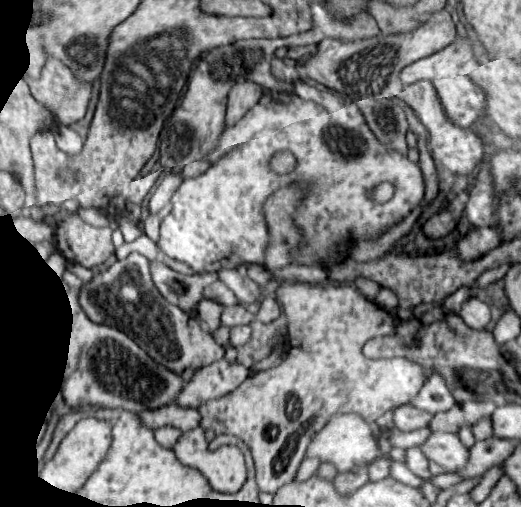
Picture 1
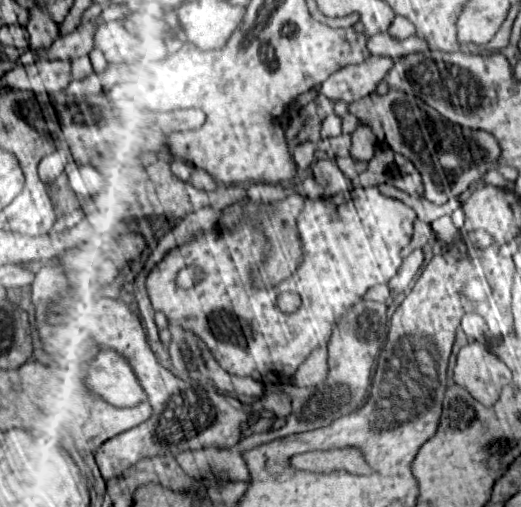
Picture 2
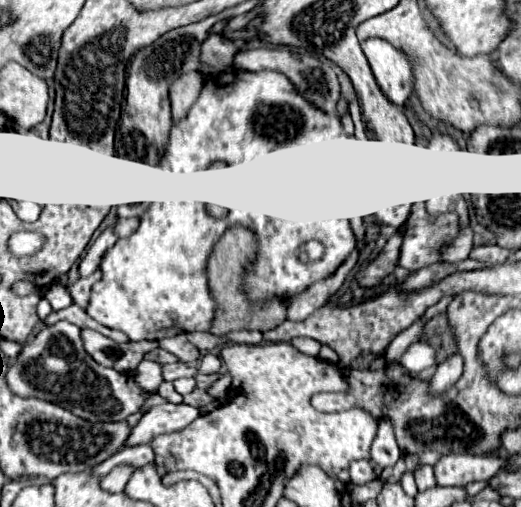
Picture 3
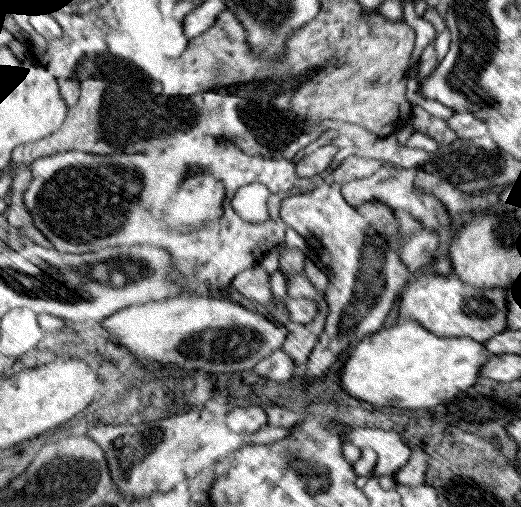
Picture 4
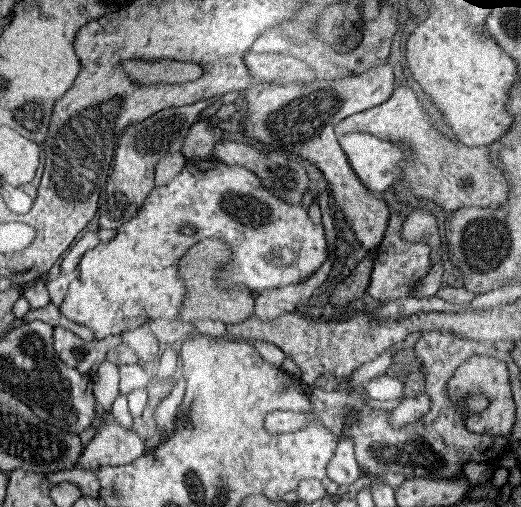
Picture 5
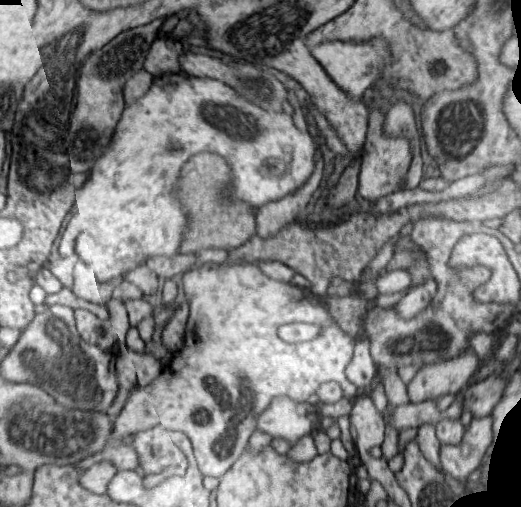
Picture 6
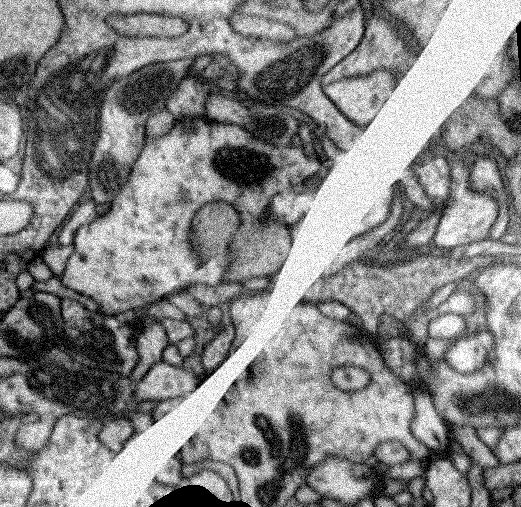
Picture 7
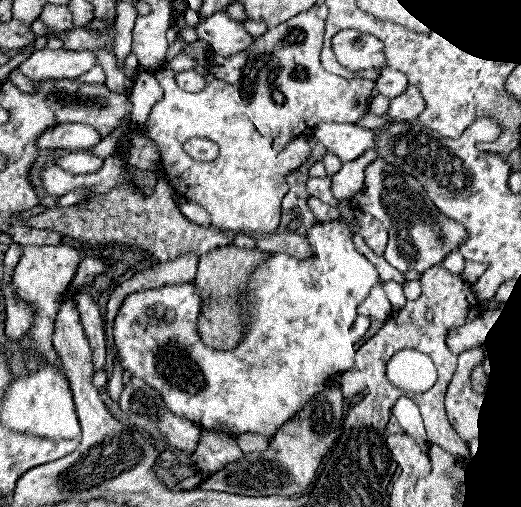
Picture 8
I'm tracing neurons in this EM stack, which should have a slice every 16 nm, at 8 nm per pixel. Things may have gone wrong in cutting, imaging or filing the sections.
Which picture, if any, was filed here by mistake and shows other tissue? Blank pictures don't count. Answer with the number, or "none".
4

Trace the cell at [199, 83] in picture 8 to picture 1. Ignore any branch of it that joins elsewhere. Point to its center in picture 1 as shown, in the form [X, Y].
[410, 418]

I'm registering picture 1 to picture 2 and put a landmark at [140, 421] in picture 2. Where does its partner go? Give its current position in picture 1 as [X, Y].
[411, 65]

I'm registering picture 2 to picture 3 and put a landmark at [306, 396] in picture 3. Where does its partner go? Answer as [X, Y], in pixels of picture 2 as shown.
[208, 123]

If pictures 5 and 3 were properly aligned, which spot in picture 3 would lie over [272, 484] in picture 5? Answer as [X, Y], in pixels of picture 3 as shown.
[326, 459]

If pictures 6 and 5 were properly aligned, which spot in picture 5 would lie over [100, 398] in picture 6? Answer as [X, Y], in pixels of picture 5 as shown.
[74, 419]

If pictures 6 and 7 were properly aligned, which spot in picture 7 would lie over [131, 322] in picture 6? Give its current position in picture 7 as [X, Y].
[169, 339]

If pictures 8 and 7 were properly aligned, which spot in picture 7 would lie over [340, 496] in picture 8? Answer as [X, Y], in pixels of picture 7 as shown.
[69, 99]

